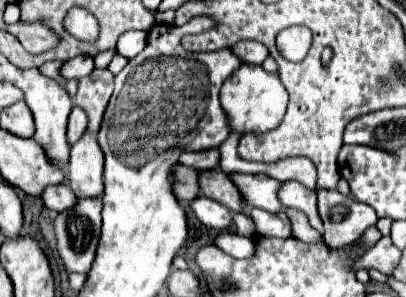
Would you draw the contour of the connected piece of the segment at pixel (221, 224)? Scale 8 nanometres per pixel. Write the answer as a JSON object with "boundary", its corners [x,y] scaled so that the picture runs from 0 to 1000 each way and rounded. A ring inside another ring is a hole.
{"boundary":[[[488,660],[468,680],[468,700],[478,714],[478,727],[512,768],[532,768],[532,774],[562,774],[571,754],[571,721],[557,694],[507,667],[507,660]]]}

